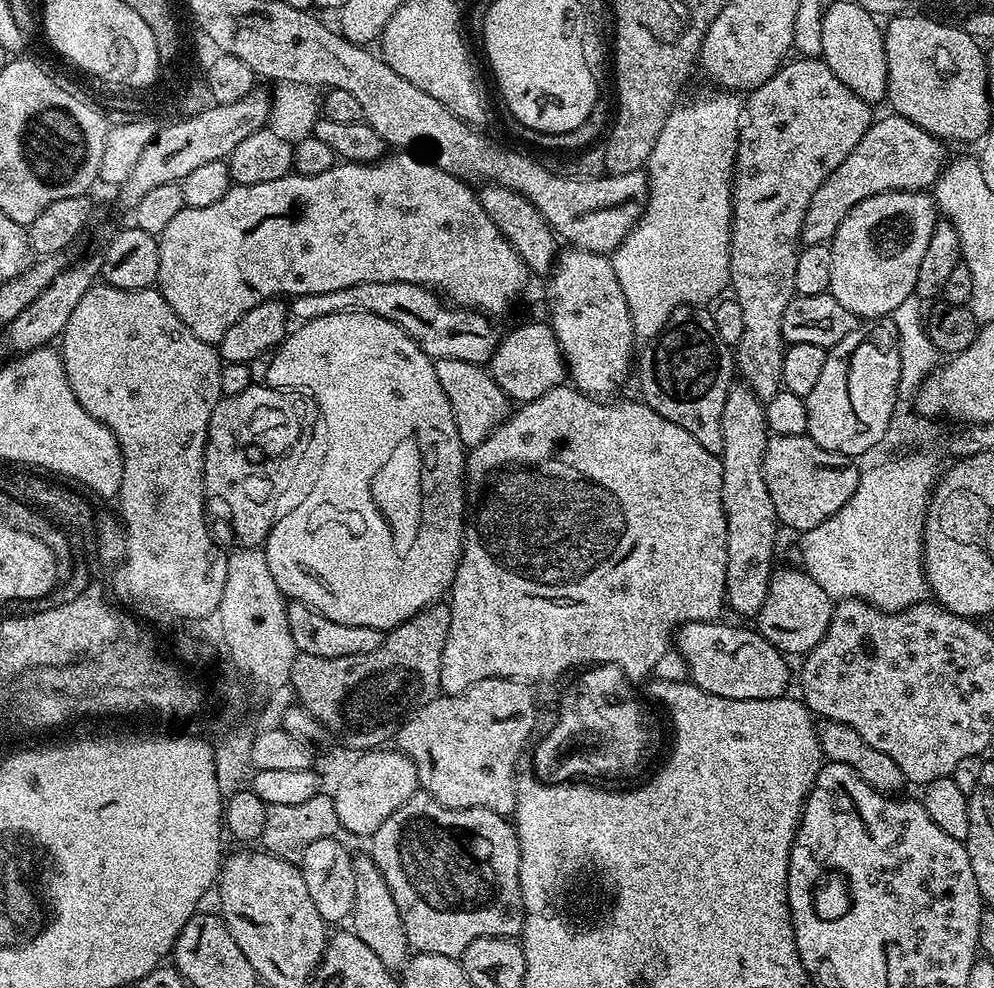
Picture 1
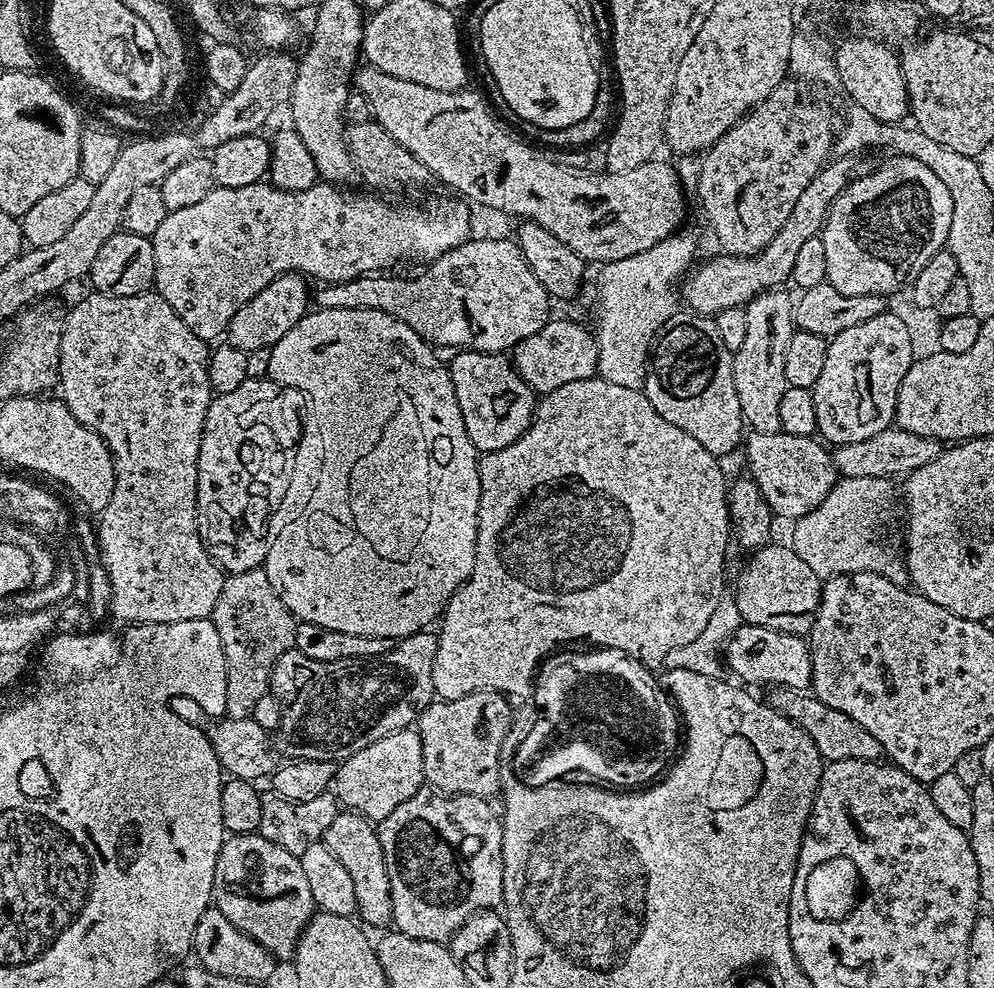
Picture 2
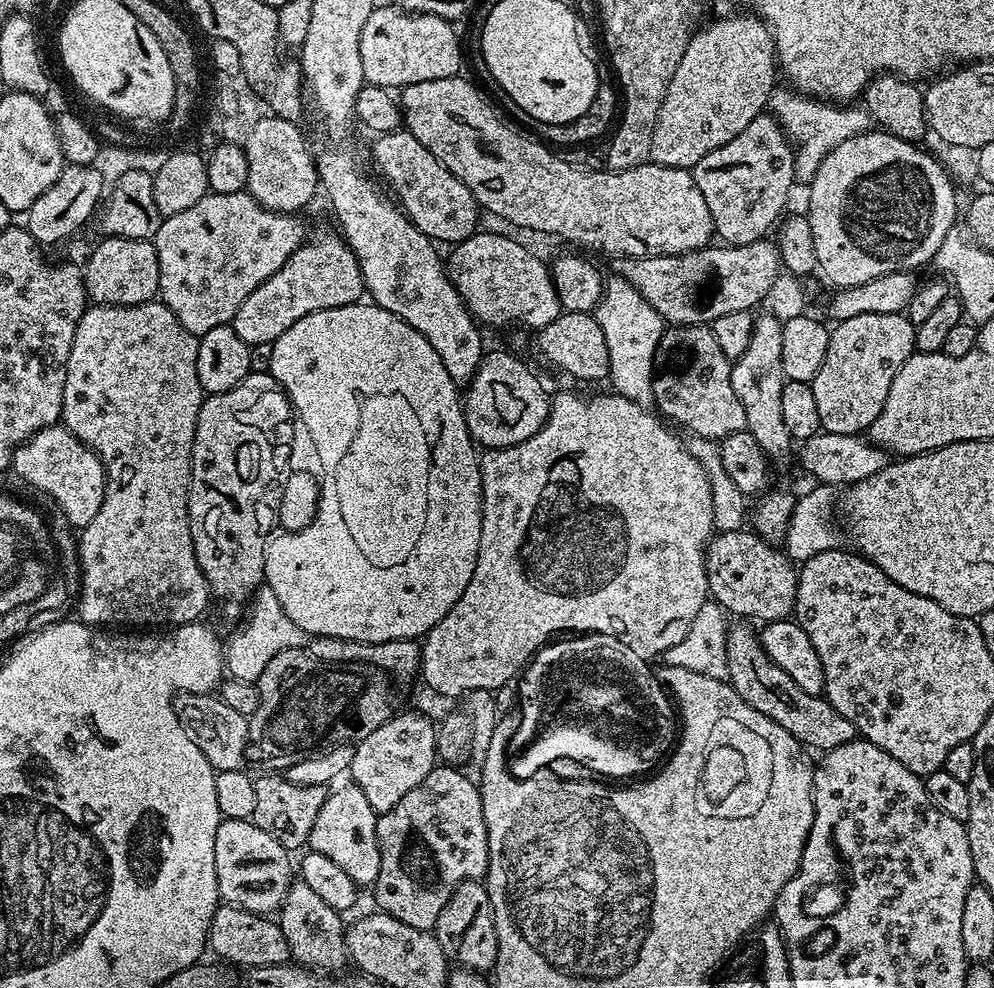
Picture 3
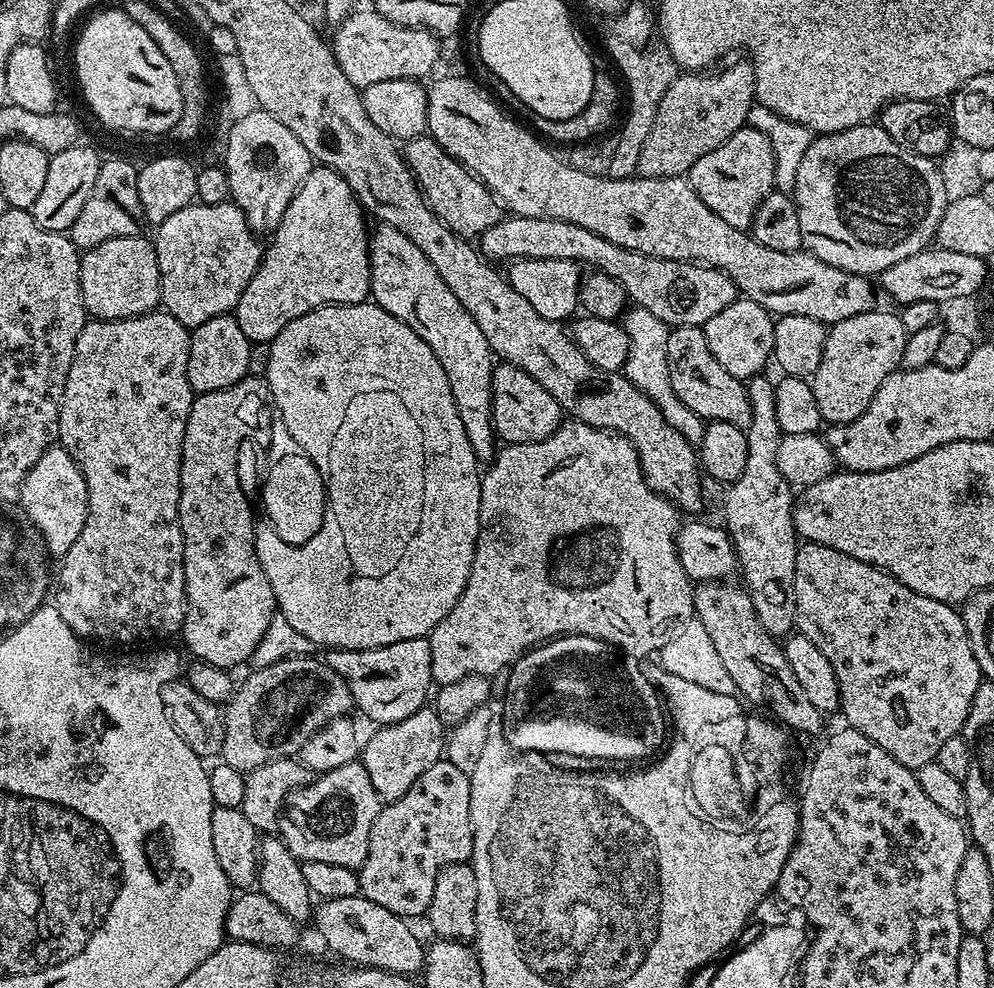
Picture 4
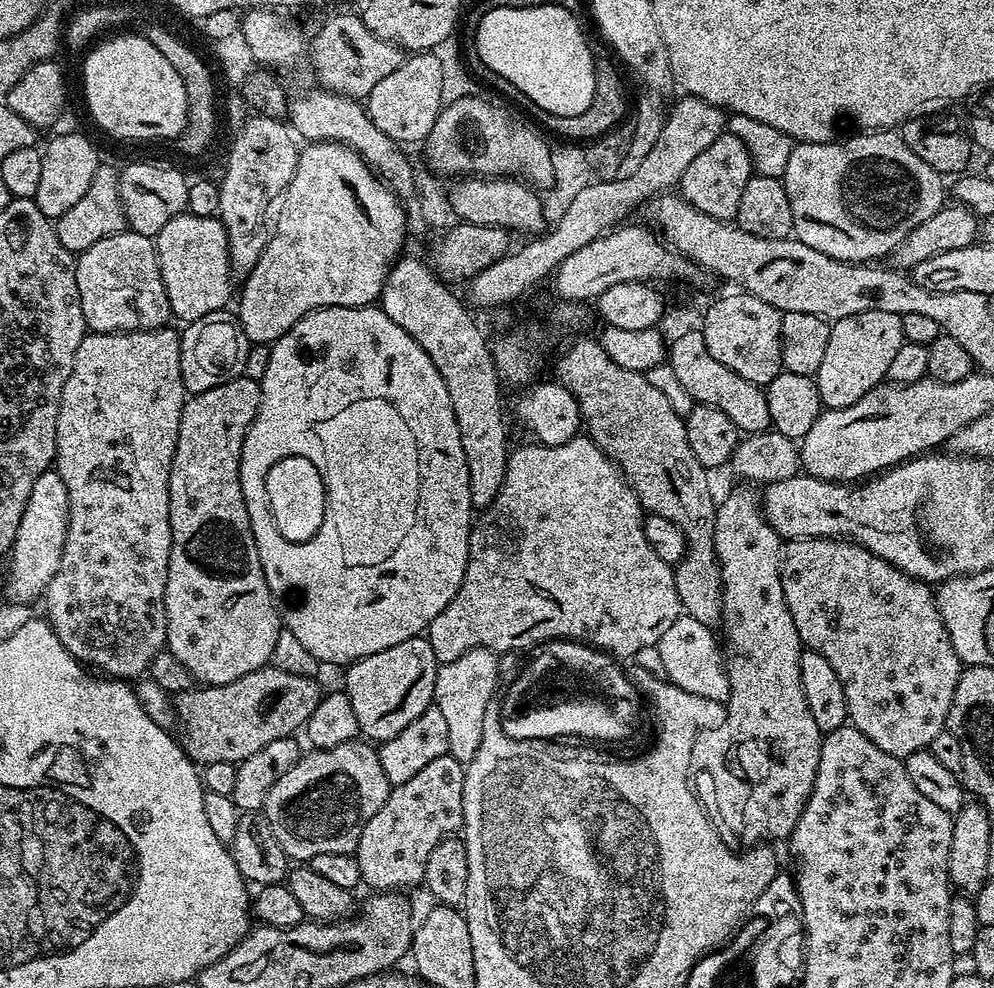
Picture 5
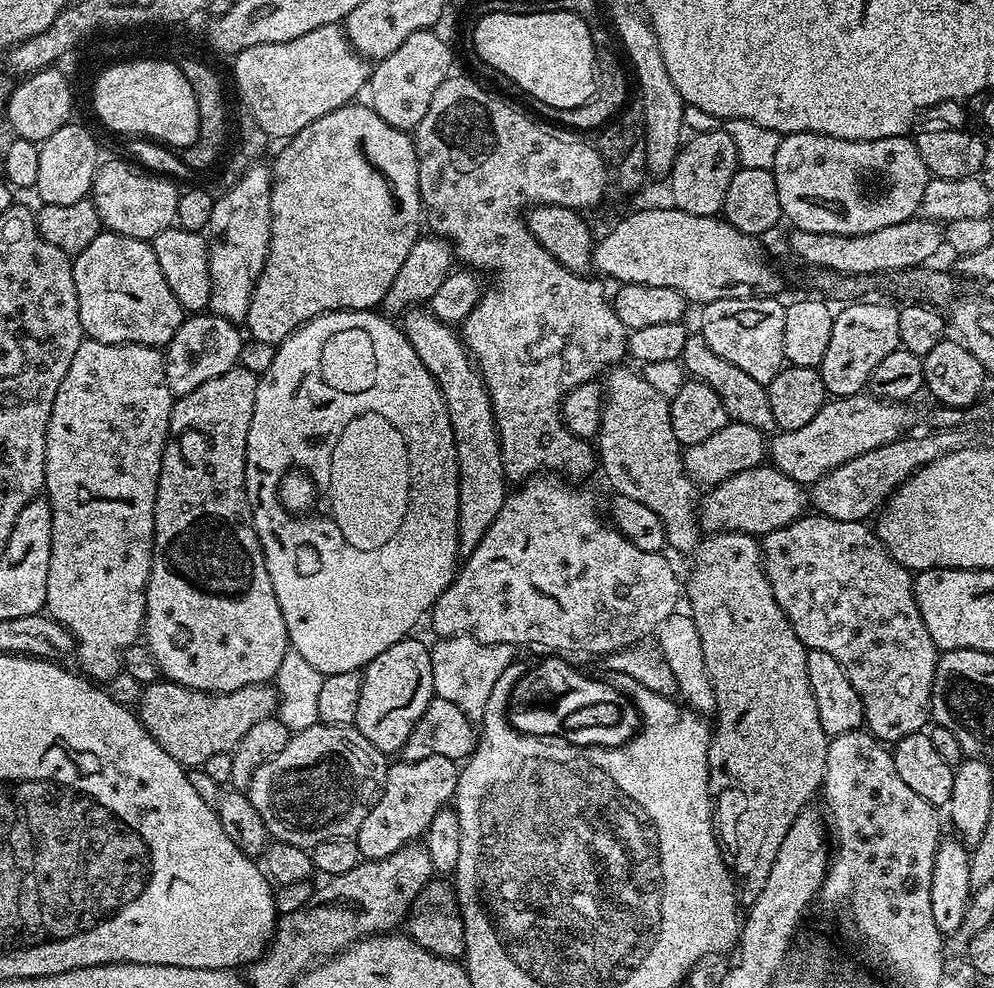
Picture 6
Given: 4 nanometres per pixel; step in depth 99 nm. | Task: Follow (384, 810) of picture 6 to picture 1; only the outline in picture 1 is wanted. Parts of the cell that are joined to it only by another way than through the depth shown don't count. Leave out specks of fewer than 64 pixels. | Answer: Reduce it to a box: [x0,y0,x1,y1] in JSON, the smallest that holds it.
[370,794,524,958]

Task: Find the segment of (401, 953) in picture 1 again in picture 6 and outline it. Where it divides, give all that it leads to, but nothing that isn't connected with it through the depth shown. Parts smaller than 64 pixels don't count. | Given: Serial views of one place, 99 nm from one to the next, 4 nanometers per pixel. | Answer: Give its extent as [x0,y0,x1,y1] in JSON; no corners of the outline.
[246,723,388,850]

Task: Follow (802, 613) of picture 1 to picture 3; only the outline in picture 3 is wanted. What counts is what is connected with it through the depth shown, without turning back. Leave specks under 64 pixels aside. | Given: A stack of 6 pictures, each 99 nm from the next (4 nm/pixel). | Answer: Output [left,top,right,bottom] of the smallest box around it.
[704,530,798,622]

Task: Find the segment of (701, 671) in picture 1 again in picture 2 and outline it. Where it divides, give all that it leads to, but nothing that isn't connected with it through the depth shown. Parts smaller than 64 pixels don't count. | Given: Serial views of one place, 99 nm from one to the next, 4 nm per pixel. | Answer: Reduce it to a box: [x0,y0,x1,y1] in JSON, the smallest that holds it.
[722,623,812,690]

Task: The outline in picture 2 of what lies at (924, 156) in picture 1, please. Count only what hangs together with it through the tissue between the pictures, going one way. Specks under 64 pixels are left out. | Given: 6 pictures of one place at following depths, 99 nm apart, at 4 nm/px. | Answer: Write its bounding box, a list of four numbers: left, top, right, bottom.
[678,155,853,318]

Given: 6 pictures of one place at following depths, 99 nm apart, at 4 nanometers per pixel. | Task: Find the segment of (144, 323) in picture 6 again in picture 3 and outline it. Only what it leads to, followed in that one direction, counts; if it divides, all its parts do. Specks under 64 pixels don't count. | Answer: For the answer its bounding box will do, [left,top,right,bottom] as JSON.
[82,236,160,306]

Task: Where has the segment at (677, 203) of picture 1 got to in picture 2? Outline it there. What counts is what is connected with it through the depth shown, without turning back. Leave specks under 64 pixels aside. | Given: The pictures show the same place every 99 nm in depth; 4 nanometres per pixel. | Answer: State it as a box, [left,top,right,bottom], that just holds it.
[594,231,696,389]

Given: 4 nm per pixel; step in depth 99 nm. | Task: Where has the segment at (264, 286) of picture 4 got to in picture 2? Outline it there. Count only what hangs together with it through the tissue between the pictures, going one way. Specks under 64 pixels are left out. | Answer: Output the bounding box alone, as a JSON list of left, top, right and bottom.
[226,272,310,354]

